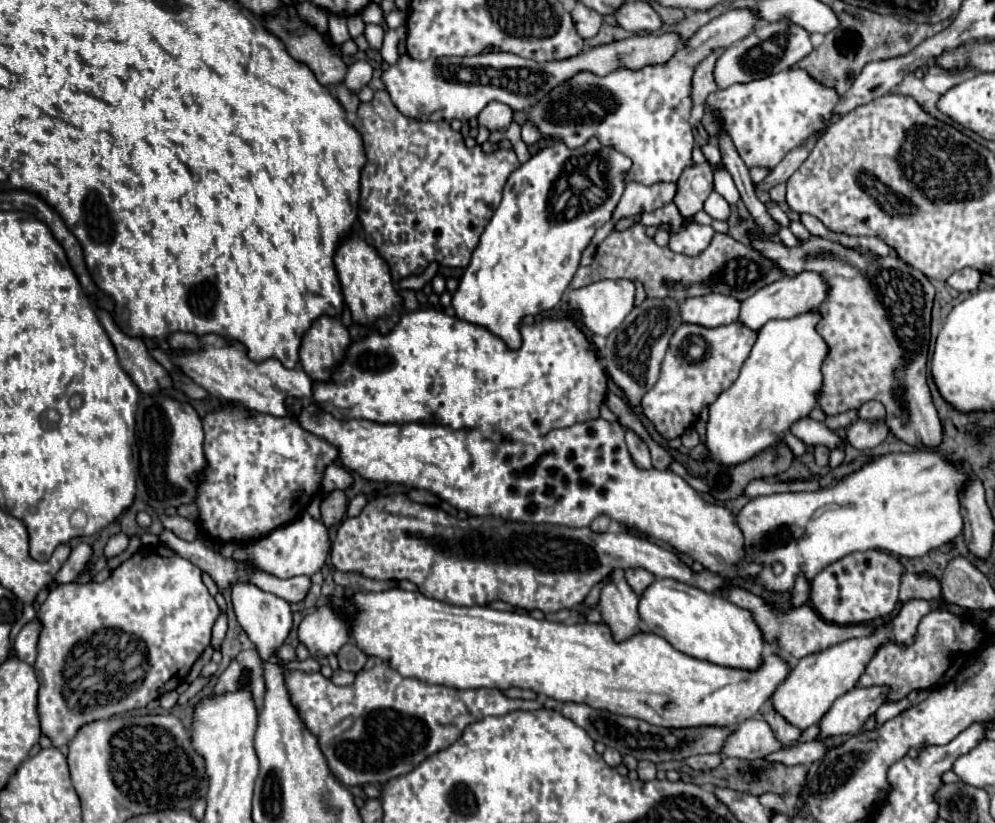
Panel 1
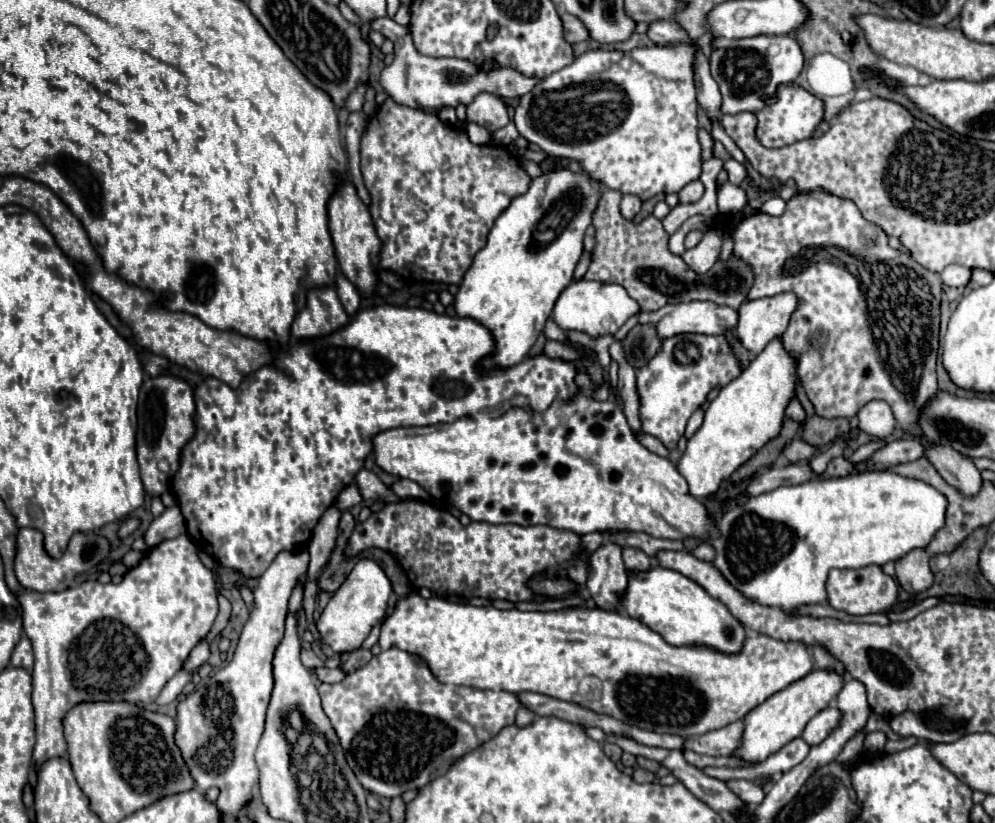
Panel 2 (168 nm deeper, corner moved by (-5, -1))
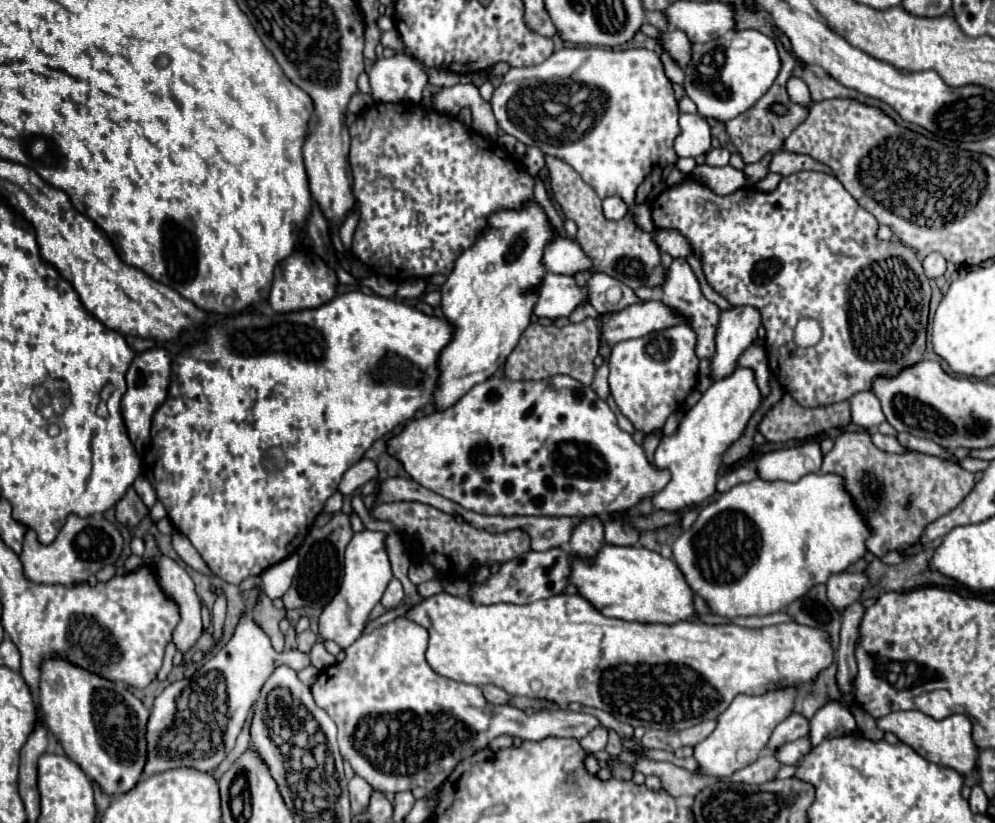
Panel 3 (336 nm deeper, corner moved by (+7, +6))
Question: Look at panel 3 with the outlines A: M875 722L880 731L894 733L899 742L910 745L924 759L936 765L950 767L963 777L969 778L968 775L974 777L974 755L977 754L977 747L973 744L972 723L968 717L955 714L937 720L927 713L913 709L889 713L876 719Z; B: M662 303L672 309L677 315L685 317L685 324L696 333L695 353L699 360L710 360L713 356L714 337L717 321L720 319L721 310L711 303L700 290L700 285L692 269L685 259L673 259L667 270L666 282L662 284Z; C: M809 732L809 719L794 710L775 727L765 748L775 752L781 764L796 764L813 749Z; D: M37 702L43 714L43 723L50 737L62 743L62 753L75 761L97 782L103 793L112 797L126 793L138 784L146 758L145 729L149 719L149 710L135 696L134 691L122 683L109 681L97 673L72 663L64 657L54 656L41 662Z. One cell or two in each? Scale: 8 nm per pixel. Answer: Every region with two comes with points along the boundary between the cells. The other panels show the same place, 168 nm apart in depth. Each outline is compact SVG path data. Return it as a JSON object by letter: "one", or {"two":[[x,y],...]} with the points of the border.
{"A":"one","B":"one","C":{"two":[[808,734],[794,740],[789,740],[775,752]]},"D":"one"}

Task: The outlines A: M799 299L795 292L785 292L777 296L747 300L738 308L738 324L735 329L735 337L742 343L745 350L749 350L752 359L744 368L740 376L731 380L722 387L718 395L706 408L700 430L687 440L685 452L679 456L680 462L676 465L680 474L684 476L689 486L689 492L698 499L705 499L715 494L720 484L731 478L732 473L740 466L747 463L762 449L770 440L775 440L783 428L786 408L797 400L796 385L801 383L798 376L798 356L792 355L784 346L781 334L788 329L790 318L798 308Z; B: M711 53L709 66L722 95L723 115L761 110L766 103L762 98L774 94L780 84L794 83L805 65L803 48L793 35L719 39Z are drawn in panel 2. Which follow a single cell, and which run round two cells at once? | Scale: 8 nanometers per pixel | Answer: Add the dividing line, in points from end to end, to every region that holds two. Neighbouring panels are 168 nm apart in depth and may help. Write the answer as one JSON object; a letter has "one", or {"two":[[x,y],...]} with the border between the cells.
{"A":{"two":[[780,335],[776,335],[760,351],[752,355]]},"B":"one"}

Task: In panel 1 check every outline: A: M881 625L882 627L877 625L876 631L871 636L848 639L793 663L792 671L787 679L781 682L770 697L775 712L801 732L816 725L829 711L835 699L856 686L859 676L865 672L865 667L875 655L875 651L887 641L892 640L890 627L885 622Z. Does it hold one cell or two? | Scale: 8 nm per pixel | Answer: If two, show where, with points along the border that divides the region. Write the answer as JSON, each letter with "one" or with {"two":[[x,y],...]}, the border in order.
{"A":"one"}

